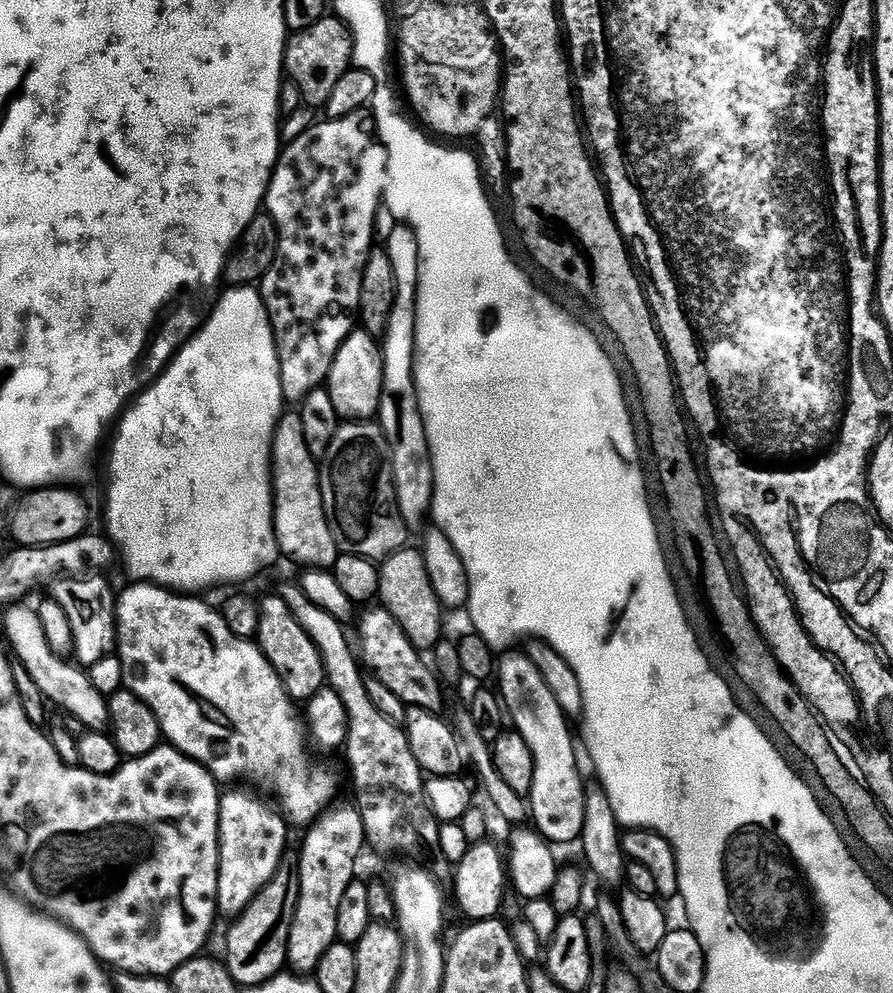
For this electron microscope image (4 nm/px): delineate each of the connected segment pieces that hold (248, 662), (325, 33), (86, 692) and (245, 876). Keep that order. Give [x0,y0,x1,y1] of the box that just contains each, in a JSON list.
[[116,582,336,826],[284,15,353,105],[4,602,110,731],[217,792,288,916]]

